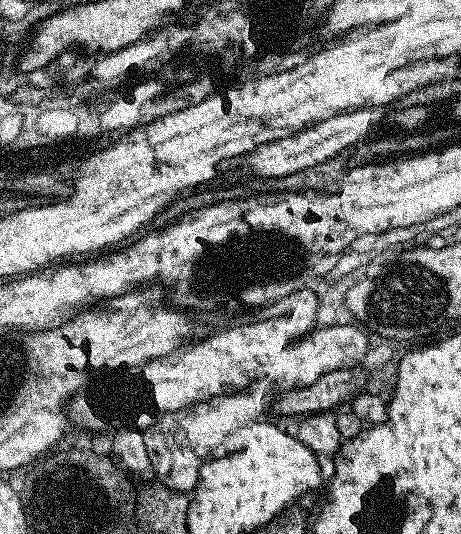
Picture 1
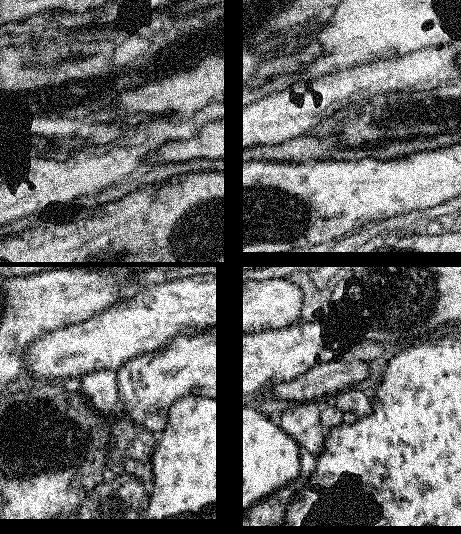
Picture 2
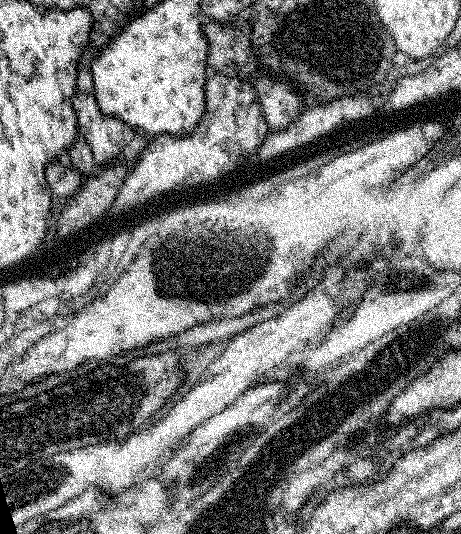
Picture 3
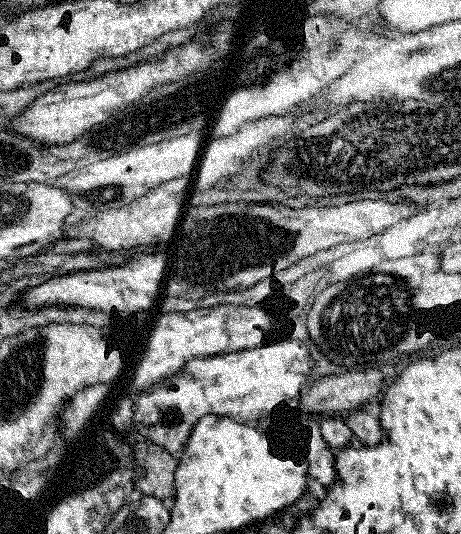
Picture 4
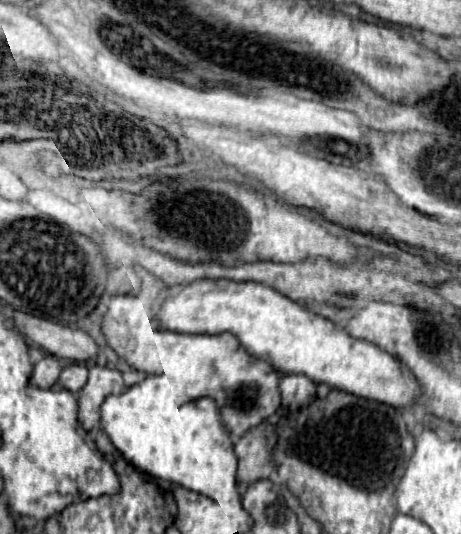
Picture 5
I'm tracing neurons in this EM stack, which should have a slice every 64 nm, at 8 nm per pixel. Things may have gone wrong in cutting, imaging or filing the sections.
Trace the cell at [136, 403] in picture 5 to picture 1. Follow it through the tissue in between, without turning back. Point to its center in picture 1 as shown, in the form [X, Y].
[253, 472]

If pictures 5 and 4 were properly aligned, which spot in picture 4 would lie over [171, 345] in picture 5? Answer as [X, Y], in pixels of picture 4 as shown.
[249, 361]

